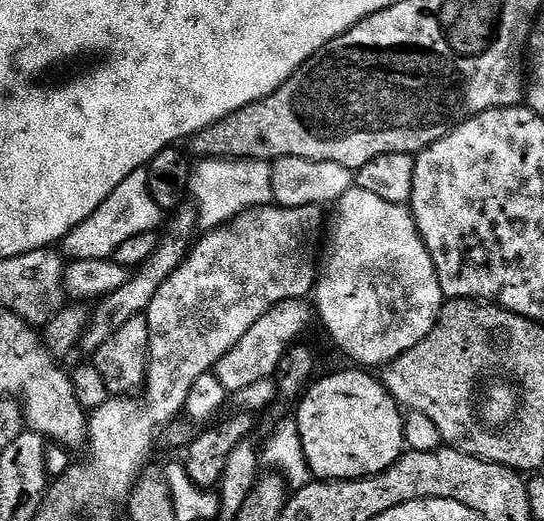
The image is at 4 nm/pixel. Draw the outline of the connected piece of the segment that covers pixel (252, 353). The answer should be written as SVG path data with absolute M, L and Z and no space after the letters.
M300 300L280 301L275 307L264 313L258 321L219 359L215 370L215 376L219 383L230 394L237 394L243 387L251 387L251 383L257 383L264 377L273 377L280 370L281 360L285 358L285 350L290 348L298 340L297 337L305 329L305 324L311 317L311 309L305 306Z

